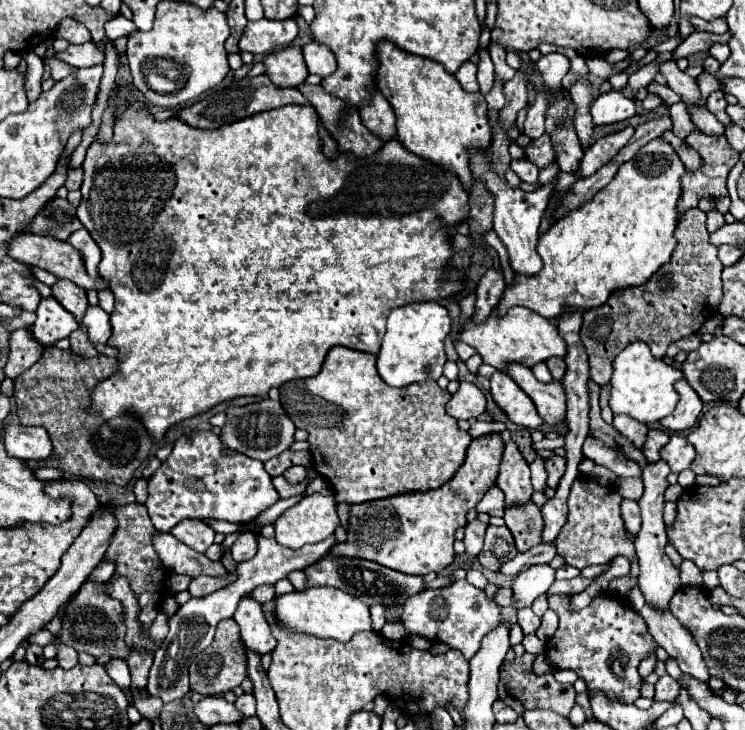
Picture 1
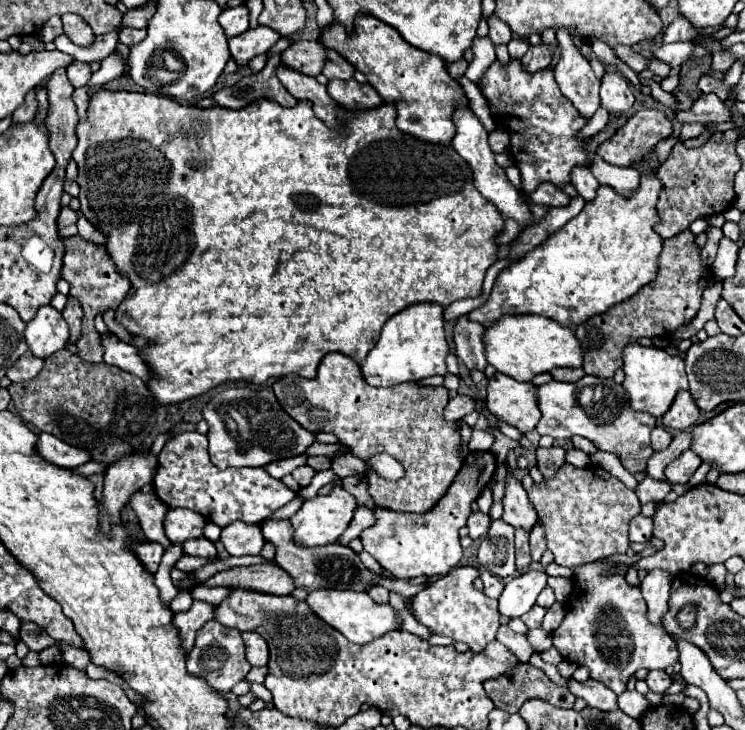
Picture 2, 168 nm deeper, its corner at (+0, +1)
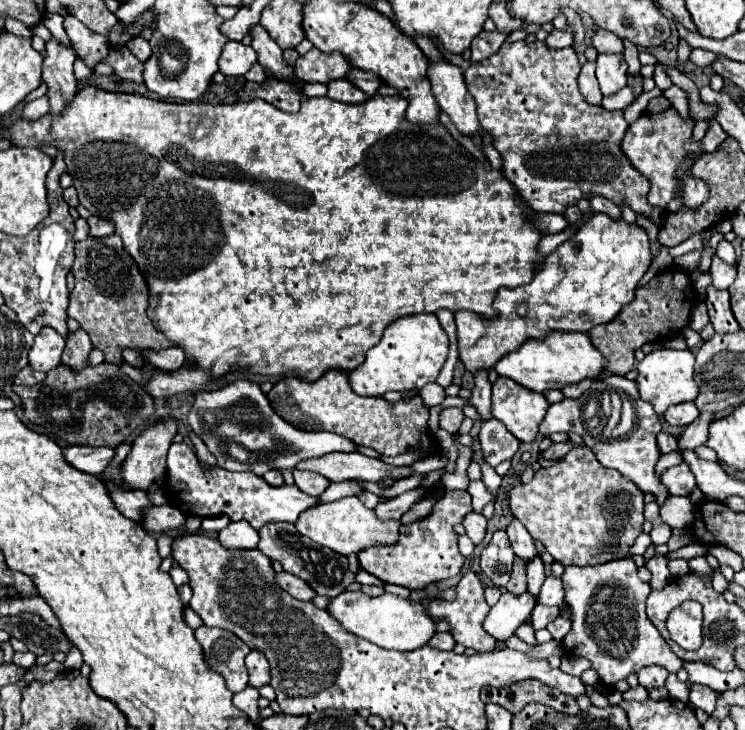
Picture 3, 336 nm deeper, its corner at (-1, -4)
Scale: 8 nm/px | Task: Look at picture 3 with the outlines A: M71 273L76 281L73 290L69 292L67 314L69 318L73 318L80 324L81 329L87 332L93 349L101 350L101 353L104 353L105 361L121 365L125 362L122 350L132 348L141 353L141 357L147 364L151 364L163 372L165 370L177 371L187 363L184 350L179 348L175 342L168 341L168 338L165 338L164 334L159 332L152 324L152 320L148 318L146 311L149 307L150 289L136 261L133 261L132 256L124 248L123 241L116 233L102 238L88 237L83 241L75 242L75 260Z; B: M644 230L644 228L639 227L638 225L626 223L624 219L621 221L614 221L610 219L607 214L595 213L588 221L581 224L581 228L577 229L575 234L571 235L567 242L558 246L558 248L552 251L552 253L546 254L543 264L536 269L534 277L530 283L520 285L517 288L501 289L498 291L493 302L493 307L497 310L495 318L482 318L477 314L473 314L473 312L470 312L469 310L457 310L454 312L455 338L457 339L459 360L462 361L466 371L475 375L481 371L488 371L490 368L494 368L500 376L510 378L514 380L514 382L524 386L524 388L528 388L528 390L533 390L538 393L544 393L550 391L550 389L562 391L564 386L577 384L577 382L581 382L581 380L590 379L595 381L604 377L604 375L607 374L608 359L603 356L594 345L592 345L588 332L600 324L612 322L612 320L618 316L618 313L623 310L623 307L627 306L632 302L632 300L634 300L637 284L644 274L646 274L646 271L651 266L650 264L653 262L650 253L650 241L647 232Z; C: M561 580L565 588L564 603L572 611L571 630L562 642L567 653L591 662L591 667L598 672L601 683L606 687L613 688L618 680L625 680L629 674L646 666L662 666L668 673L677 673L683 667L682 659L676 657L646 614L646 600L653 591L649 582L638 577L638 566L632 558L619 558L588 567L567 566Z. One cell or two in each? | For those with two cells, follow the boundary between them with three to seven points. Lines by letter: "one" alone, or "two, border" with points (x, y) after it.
A: two, border (177, 345), (158, 351), (145, 351), (141, 353)
B: two, border (587, 333), (555, 330), (541, 339), (527, 339), (512, 352), (506, 353), (494, 367)
C: one

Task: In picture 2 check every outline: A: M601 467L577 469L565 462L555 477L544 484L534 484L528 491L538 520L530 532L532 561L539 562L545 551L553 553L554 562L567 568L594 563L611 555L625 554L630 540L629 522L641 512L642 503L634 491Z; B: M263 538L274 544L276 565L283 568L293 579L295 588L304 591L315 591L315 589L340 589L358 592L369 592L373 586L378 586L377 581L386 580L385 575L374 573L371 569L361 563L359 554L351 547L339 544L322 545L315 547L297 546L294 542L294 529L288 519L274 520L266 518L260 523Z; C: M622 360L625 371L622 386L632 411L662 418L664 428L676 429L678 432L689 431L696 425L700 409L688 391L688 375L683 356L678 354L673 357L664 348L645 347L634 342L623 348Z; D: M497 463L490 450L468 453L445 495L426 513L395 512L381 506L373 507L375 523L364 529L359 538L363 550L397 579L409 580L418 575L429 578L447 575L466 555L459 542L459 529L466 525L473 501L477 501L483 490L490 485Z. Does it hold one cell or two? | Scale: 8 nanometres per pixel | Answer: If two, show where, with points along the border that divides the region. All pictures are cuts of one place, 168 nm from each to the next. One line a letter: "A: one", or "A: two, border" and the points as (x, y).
A: two, border (538, 520), (543, 524), (546, 547), (548, 549)
B: one
C: two, border (687, 390), (681, 389), (676, 394), (670, 407), (662, 415), (662, 418)
D: one

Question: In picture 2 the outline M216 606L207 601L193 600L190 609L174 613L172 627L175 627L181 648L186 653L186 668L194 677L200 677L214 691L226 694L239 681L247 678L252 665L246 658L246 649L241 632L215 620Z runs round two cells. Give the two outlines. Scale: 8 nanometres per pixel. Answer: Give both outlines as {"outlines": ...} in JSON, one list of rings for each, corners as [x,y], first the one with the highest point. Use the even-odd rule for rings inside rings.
{"outlines":[[[[193,600],[190,609],[174,613],[172,627],[175,627],[186,655],[191,653],[195,646],[197,632],[203,629],[208,621],[215,620],[215,608],[215,605],[207,601]]],[[[212,620],[197,632],[195,646],[186,656],[186,668],[191,675],[203,679],[217,693],[226,694],[231,692],[232,687],[239,681],[247,678],[252,665],[247,661],[241,632]]]]}

